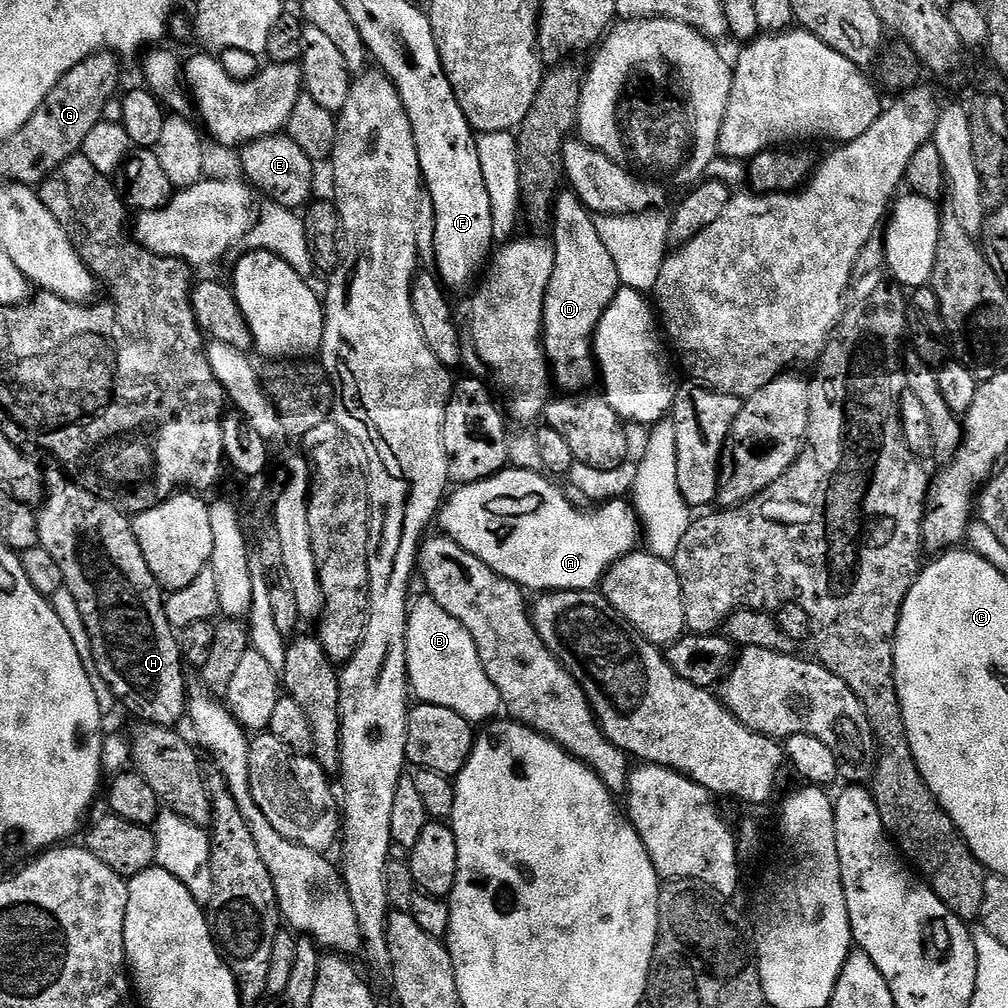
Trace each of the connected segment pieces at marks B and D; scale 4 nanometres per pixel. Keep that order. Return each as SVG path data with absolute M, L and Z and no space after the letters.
M421 596L408 613L406 662L411 695L421 704L446 706L446 710L462 714L462 718L474 726L497 719L502 712L498 686L486 678L486 670L482 670L482 658L478 658L478 646L474 646L470 630L466 630L458 618L446 614L446 610L442 610L431 596Z
M571 190L561 191L552 206L550 243L556 257L544 303L544 355L561 393L584 394L598 380L594 341L602 314L622 287L618 266L598 234L593 213Z

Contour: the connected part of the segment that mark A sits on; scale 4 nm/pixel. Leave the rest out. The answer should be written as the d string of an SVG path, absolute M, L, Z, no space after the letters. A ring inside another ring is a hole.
M509 466L504 471L499 472L497 476L491 476L482 482L474 482L473 484L457 487L455 489L456 493L453 491L445 499L438 513L438 524L444 527L441 528L443 535L450 537L454 542L458 542L458 546L462 546L467 552L474 554L474 558L486 562L486 566L490 566L490 570L494 570L499 576L506 578L510 582L519 584L525 590L531 590L533 588L536 594L547 594L550 592L587 592L595 589L603 581L604 575L608 573L608 568L611 564L618 562L637 547L636 539L639 541L642 536L641 522L636 515L636 509L624 498L601 503L596 508L597 512L580 512L584 510L569 502L565 489L563 487L559 488L556 484L559 483L553 482L547 475L541 474L539 471L529 472L526 469Z

